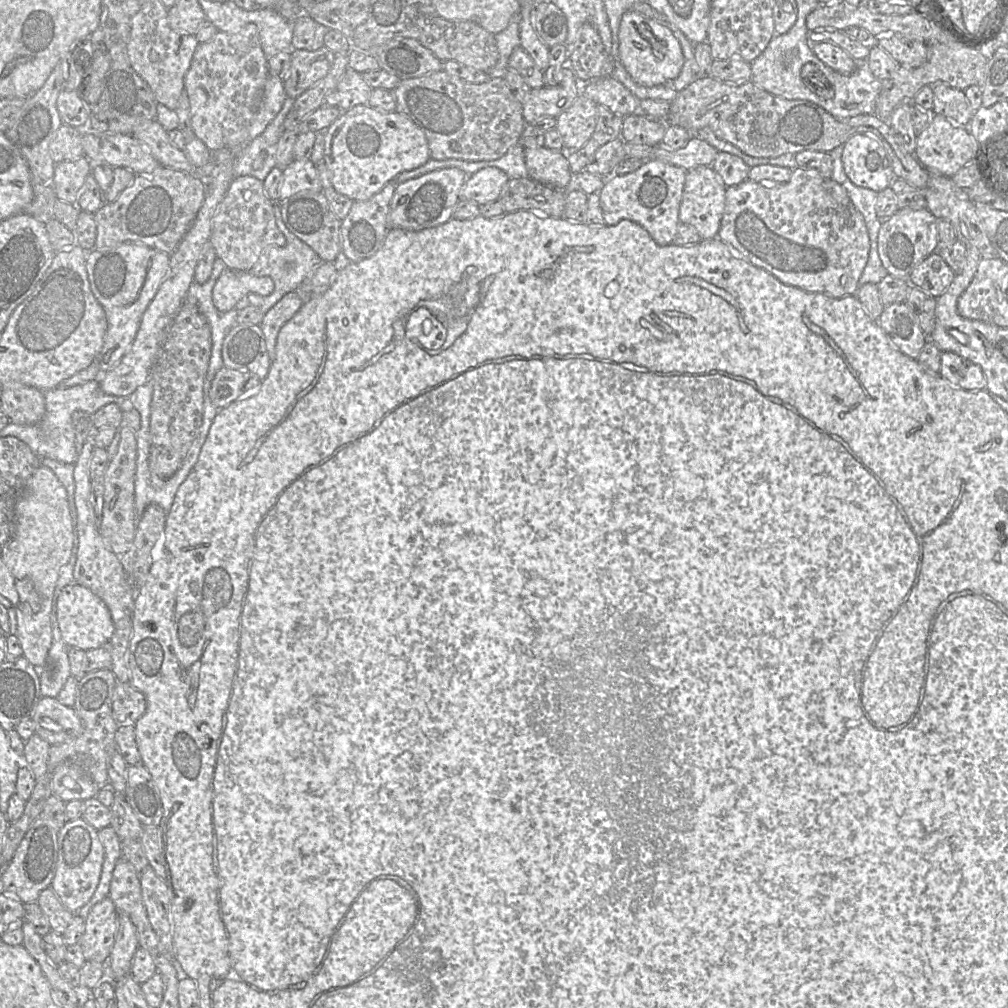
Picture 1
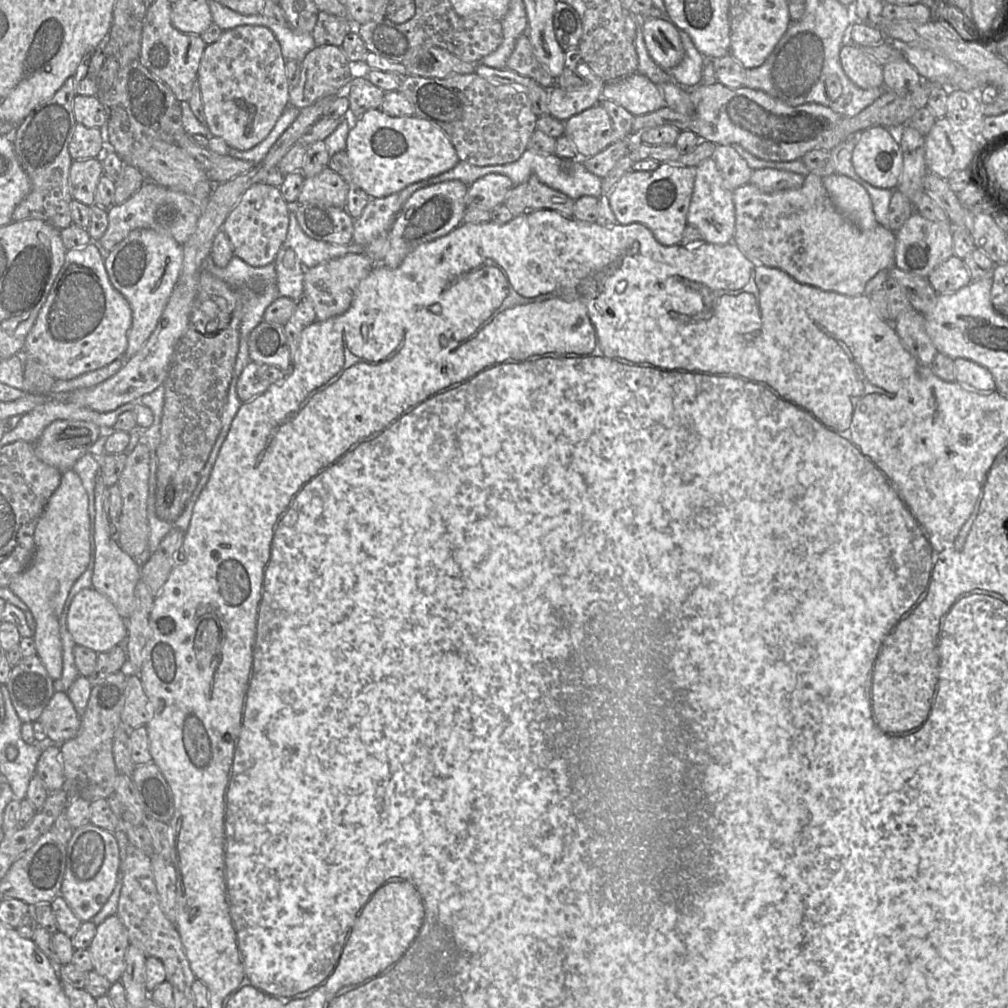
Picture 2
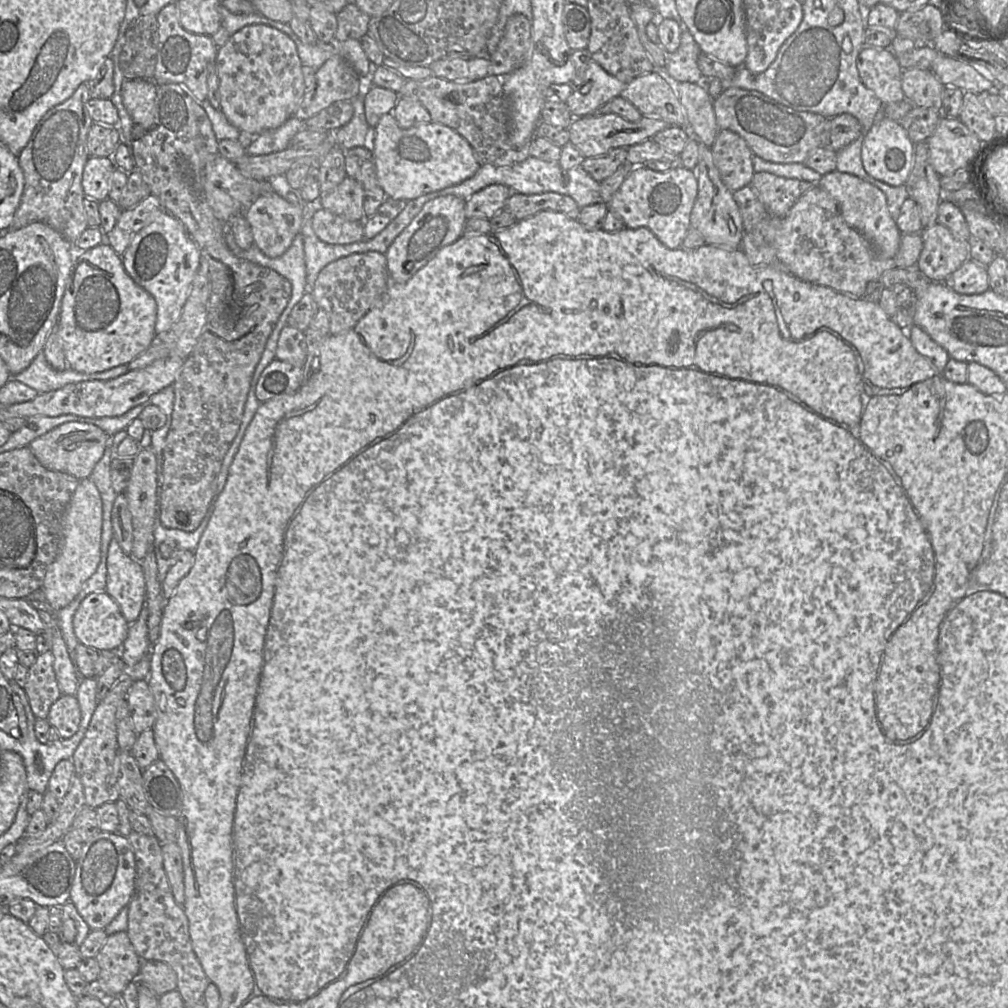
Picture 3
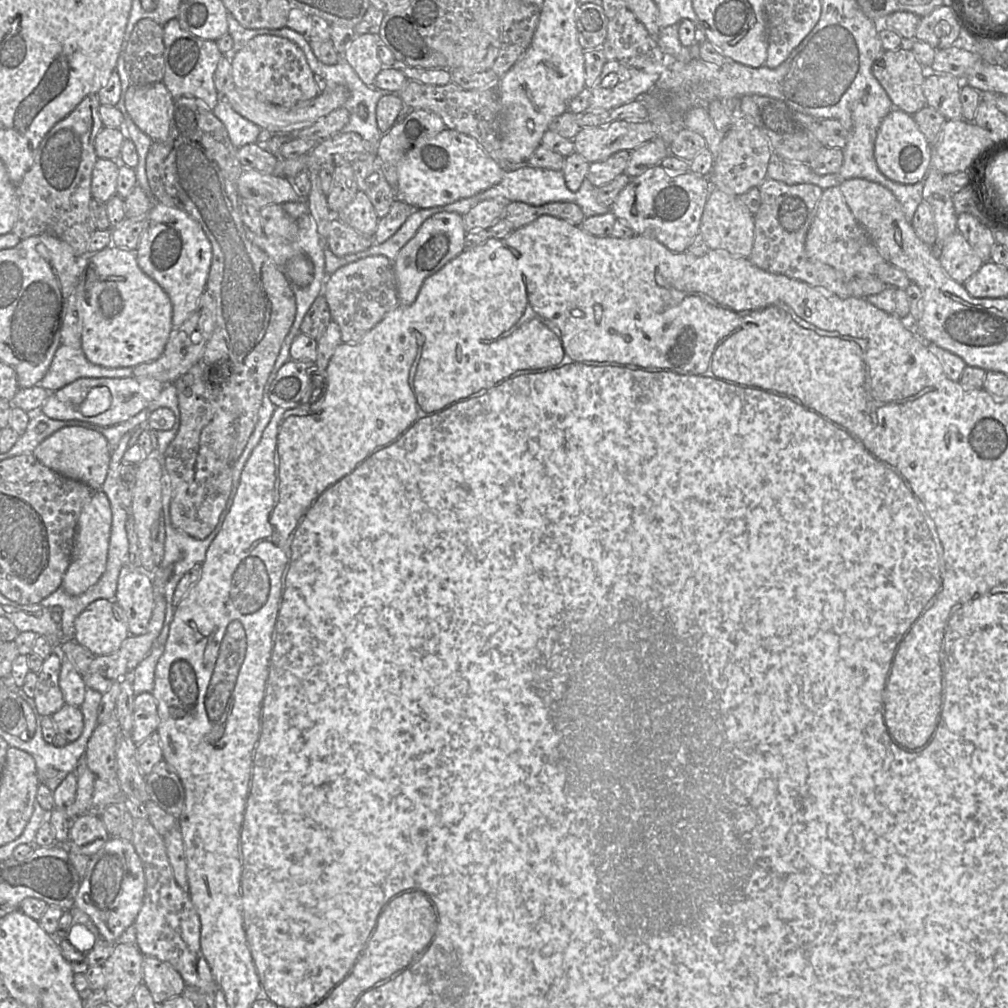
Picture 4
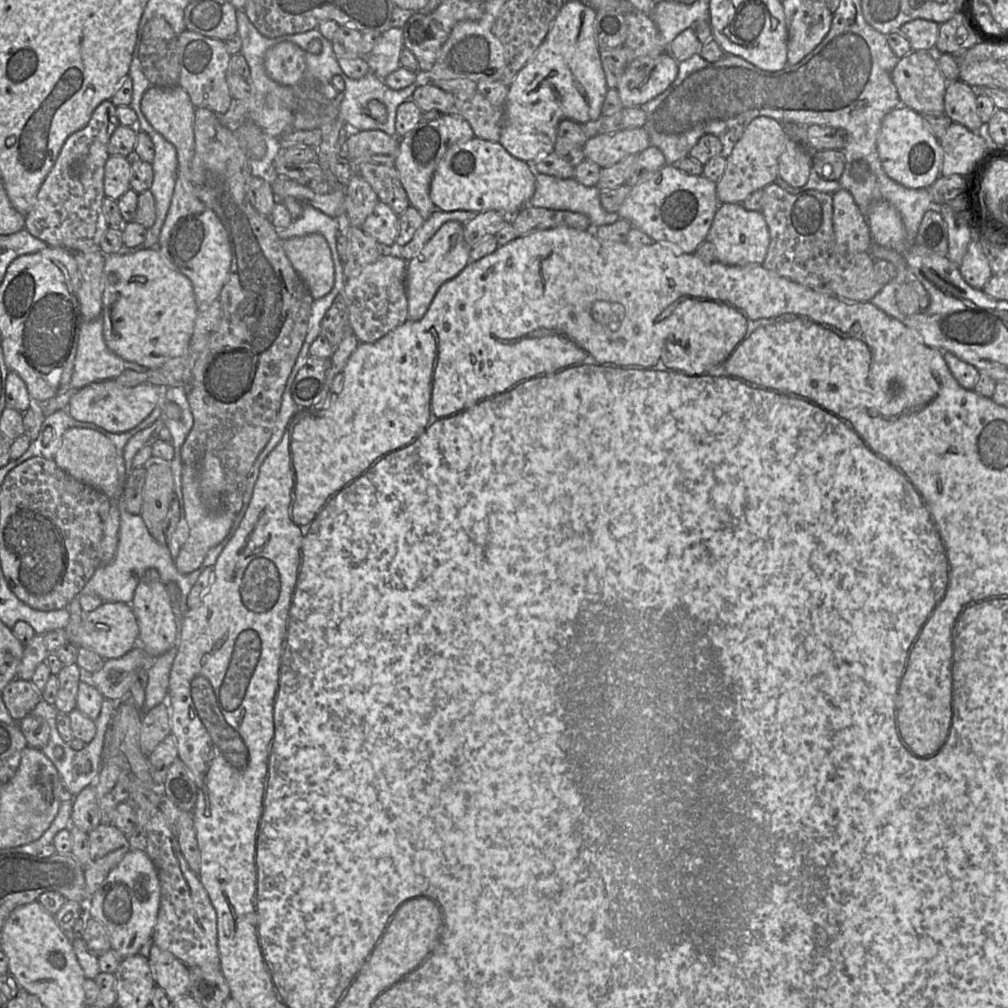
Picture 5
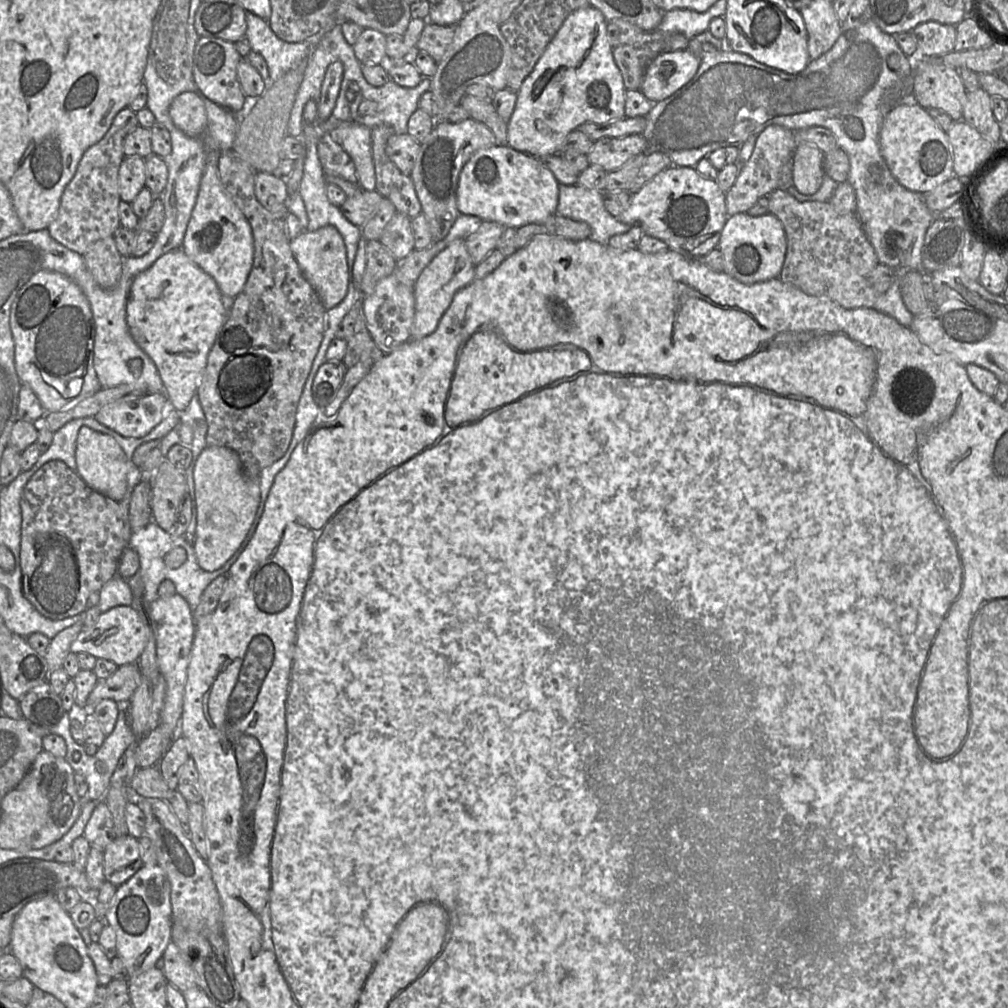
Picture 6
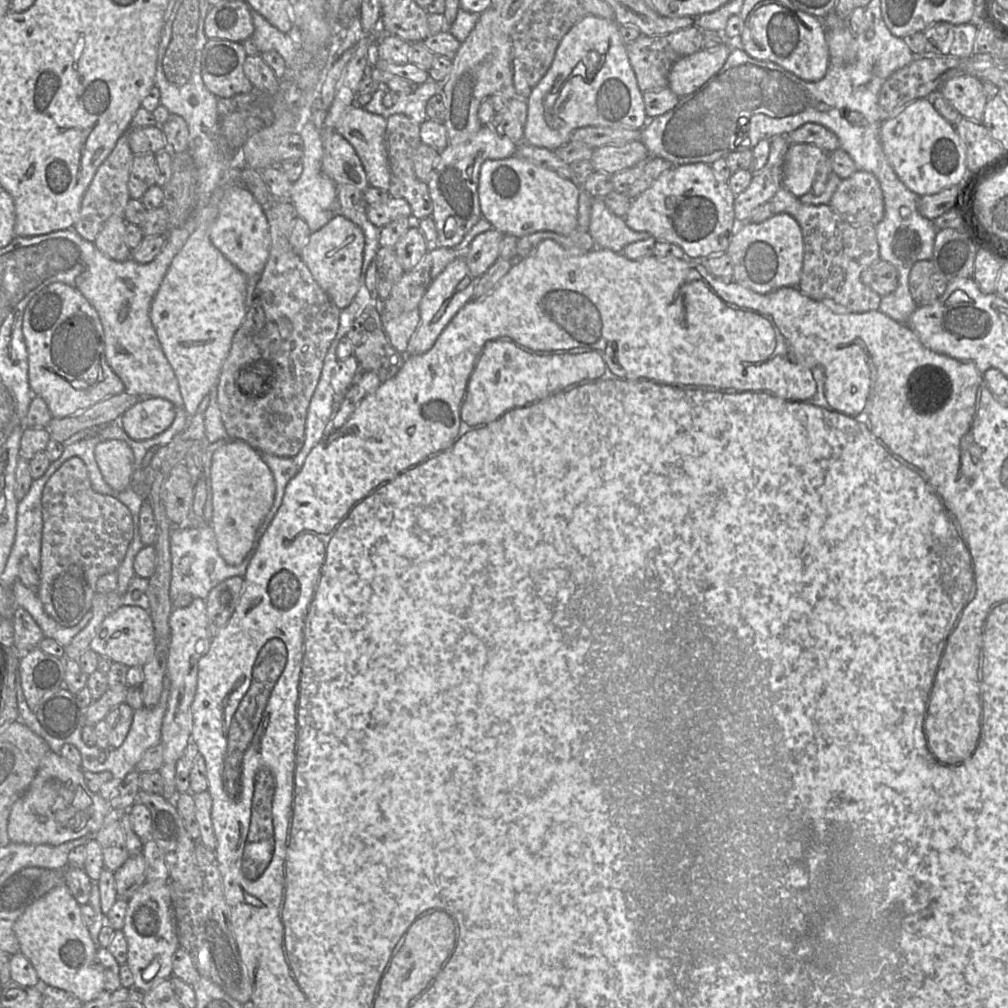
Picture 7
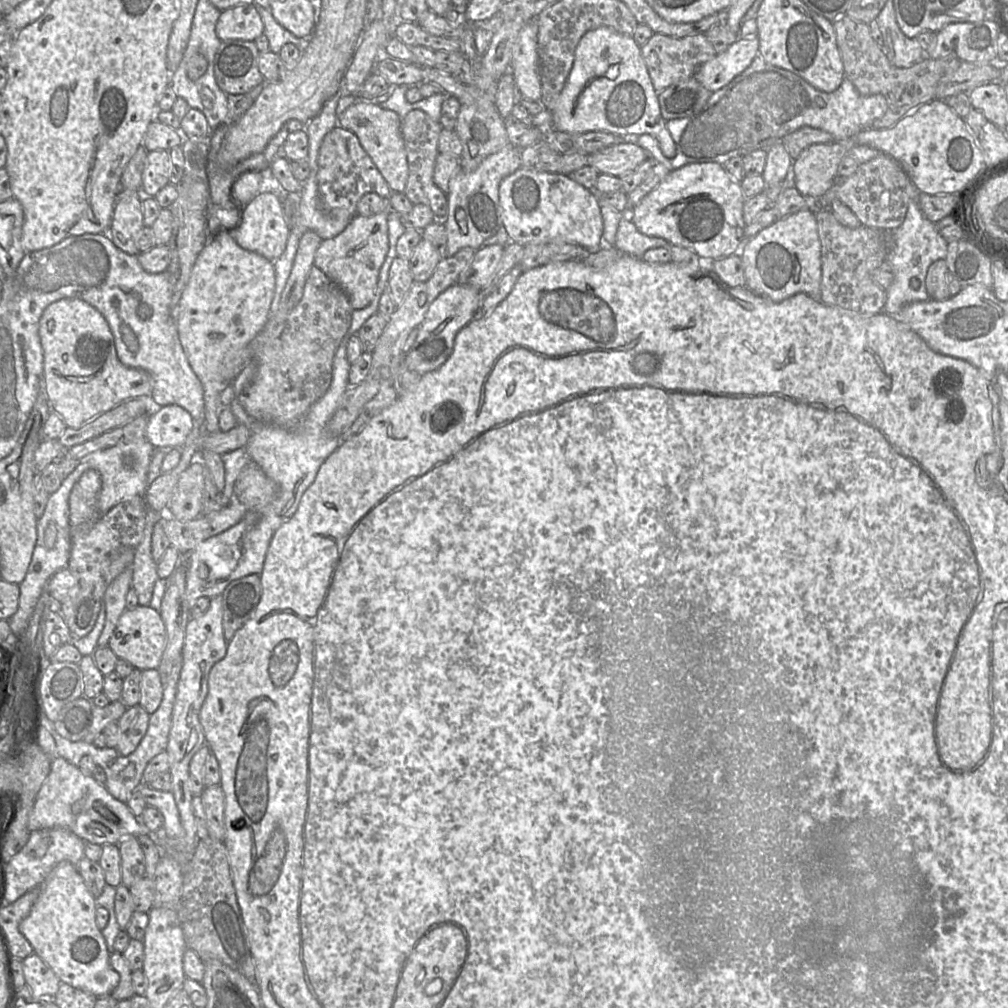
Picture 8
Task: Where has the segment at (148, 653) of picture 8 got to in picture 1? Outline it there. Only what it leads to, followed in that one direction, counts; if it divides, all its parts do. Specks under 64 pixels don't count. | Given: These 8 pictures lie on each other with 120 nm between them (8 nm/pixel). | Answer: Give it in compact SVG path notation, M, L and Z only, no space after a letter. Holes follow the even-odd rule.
M78 583L63 588L56 599L56 617L61 636L68 647L91 650L109 643L115 631L109 609L91 590Z

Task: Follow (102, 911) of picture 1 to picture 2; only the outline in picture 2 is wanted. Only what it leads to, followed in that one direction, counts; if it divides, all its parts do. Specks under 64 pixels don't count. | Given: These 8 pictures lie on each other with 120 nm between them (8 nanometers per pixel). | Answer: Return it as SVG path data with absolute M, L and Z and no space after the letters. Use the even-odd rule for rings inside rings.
M118 915L107 917L97 926L88 948L94 970L111 984L119 982L125 971L125 955L130 944Z

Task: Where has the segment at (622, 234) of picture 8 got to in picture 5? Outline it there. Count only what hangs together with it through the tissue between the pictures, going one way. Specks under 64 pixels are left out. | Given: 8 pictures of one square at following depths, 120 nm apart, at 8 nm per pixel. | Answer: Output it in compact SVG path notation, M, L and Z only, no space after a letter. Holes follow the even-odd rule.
M536 173L535 191L529 205L585 214L596 228L619 219L618 213L603 209L600 192L597 186L583 186L574 178L563 179Z

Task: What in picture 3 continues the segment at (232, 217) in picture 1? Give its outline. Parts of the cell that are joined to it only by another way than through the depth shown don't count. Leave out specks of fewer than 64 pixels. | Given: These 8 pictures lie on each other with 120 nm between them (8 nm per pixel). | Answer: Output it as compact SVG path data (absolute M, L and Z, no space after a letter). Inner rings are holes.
M271 191L259 196L243 213L250 225L253 245L266 256L275 258L282 255L301 231L304 221L304 208L287 201L279 192Z

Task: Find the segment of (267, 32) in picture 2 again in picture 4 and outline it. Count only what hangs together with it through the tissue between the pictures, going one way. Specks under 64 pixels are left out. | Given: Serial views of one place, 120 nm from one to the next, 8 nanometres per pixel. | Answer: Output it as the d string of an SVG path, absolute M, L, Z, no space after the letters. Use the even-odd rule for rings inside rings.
M270 34L258 35L250 39L239 51L224 56L230 57L234 85L240 89L253 90L258 97L269 103L288 107L298 102L311 100L321 92L304 52L287 38Z

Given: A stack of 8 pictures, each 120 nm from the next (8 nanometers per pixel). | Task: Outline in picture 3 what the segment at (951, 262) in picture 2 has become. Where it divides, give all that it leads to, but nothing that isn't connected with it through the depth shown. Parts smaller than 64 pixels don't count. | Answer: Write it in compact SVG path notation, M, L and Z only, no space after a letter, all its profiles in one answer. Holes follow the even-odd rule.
M968 259L943 282L959 294L981 294L990 289L987 268Z

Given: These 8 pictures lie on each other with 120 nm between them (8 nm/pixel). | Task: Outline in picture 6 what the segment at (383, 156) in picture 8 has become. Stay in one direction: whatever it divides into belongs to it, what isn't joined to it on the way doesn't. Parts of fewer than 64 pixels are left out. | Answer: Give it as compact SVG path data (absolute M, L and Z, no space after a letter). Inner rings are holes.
M347 120L334 129L334 138L354 162L358 177L357 184L367 191L375 191L372 129L354 120Z

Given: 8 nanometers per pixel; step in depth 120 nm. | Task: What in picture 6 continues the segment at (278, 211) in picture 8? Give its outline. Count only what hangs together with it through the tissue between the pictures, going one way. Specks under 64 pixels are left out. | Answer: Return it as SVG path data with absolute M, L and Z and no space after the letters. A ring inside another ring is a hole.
M207 151L205 168L181 249L217 283L224 296L235 297L244 287L253 265L251 226L222 186L217 151Z

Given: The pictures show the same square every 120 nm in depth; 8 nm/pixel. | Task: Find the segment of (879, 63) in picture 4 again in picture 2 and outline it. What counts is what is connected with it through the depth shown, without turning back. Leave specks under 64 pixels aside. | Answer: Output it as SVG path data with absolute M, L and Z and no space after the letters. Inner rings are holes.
M853 43L845 44L839 54L841 66L849 79L863 89L884 87L883 67Z

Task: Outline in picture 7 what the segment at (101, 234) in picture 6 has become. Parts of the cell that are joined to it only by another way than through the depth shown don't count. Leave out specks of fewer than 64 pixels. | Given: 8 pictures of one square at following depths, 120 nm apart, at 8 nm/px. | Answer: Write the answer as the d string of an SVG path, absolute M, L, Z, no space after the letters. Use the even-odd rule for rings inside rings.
M140 107L132 118L129 130L121 135L112 152L98 167L92 181L84 193L79 218L72 228L83 239L94 243L110 217L124 217L127 204L131 199L128 189L128 181L131 166L134 157L136 156L131 151L129 145L129 131L135 128L154 126L156 124L157 122L152 112Z

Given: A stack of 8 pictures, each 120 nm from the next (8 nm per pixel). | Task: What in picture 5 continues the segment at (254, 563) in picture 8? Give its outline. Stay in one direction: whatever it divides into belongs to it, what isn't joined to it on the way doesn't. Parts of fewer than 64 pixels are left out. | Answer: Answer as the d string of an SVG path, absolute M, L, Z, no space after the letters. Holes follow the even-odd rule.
M123 494L117 500L116 505L120 513L120 527L118 543L115 554L110 563L99 566L92 578L83 587L79 596L94 595L104 602L123 602L130 604L134 591L148 569L154 569L160 574L160 583L175 582L178 585L183 601L187 598L191 588L197 581L204 568L188 573L180 573L167 544L161 544L149 533L144 520L140 515L133 515L126 510Z

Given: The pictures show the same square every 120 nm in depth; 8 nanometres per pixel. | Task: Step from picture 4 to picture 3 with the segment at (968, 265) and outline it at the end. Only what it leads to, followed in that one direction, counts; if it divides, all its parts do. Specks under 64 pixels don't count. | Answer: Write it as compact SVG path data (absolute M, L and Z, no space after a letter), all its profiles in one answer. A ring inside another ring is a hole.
M940 223L920 232L923 248L916 263L918 270L931 281L944 282L969 258L968 241L956 238Z

